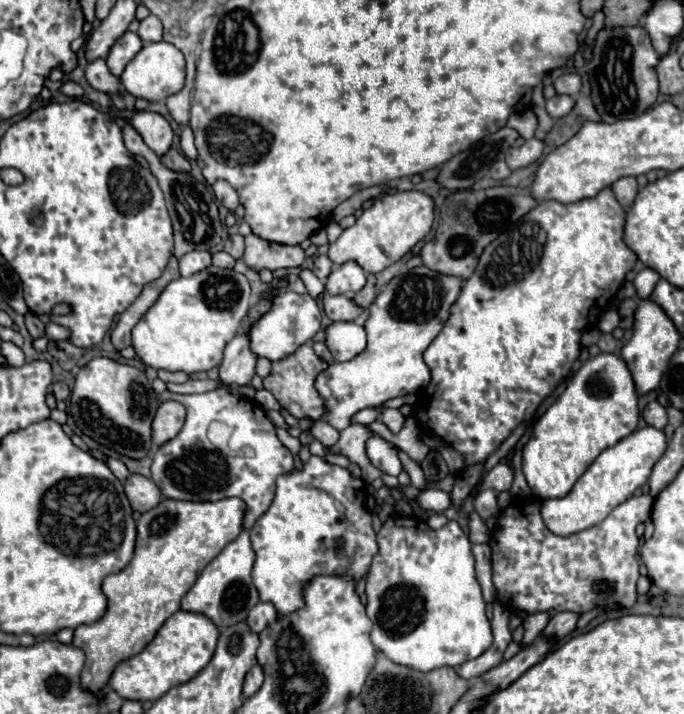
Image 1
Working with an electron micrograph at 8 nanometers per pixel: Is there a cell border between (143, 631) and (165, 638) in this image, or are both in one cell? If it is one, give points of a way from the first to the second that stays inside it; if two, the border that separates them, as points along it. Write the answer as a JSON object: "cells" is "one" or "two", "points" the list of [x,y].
{"cells":"two","points":[[108,684],[110,675],[112,675],[116,665],[134,655],[138,655],[154,639],[160,627],[166,622],[166,619],[181,608]]}

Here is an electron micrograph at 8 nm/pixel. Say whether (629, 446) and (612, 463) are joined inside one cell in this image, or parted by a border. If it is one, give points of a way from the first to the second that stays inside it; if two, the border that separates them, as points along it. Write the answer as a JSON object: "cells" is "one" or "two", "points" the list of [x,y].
{"cells":"one","points":[[622,452]]}

